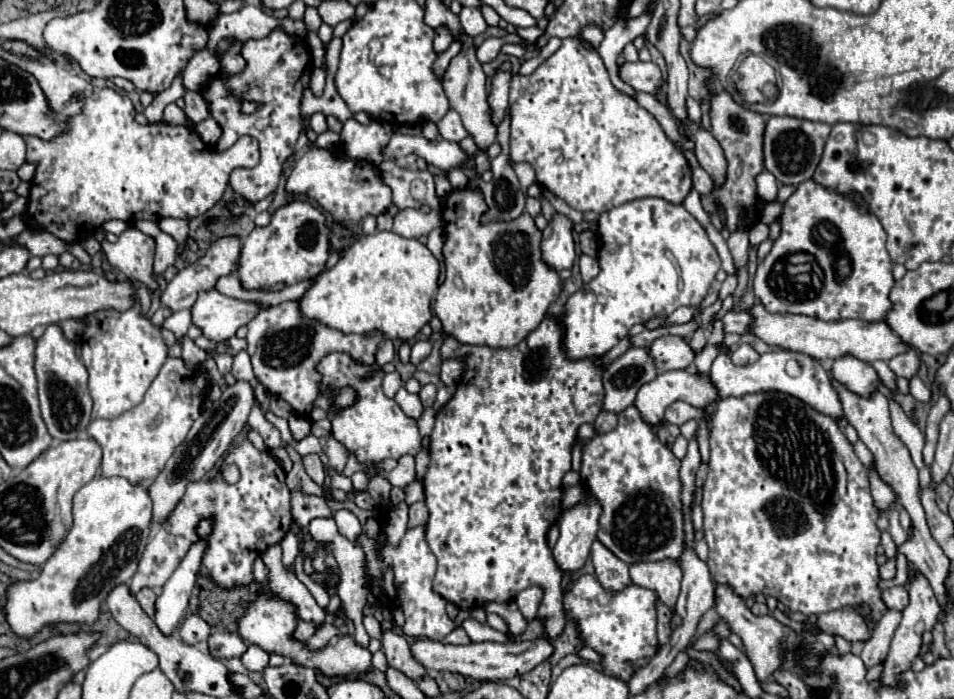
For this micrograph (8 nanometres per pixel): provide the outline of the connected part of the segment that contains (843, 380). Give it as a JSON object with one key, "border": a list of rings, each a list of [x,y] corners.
{"border":[[[852,354],[834,358],[830,376],[834,376],[834,380],[840,382],[846,390],[862,398],[870,398],[880,388],[880,376],[874,366]]]}

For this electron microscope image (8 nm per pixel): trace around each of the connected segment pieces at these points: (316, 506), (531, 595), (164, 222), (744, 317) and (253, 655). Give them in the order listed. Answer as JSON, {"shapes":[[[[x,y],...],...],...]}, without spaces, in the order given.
{"shapes":[[[[292,492],[292,516],[294,516],[294,522],[304,526],[312,520],[312,518],[318,518],[318,516],[330,516],[332,512],[328,510],[326,502],[318,496],[304,496],[300,492]]],[[[532,586],[532,588],[522,590],[522,592],[516,596],[518,610],[520,610],[524,616],[536,616],[540,598],[542,598],[542,590],[540,590],[538,586]]],[[[162,218],[162,220],[160,220],[160,228],[162,228],[166,234],[170,234],[170,236],[174,236],[174,238],[178,240],[178,244],[180,244],[180,246],[178,246],[178,252],[182,252],[182,248],[184,248],[184,244],[186,244],[189,236],[188,220]]],[[[746,310],[742,312],[728,312],[722,316],[722,324],[724,324],[724,332],[736,332],[736,334],[744,334],[748,332],[748,324],[750,324],[750,314]]],[[[248,644],[248,650],[242,656],[242,664],[250,670],[250,672],[260,672],[262,668],[268,666],[268,658],[270,654],[266,650],[262,650],[256,644]]]]}

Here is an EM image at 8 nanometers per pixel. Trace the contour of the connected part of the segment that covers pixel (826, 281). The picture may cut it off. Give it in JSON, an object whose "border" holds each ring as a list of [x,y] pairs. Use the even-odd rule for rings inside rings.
{"border":[[[806,180],[796,188],[794,196],[784,202],[780,226],[782,234],[774,242],[766,260],[760,262],[756,270],[756,298],[764,304],[768,312],[804,314],[826,322],[848,318],[866,322],[886,320],[888,312],[892,310],[892,300],[888,296],[894,286],[892,260],[884,248],[886,232],[878,218],[868,212],[858,196],[844,198],[828,188],[822,188],[814,180]],[[798,284],[802,284],[802,292],[796,288]]]}

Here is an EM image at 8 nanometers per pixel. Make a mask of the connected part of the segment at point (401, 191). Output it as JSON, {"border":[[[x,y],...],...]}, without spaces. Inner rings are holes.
{"border":[[[384,160],[378,166],[378,170],[380,170],[382,182],[392,188],[392,202],[398,208],[420,208],[426,202],[426,200],[414,200],[410,196],[410,182],[414,178],[422,178],[426,182],[428,194],[434,192],[434,178],[432,178],[432,174],[424,174],[420,170],[410,170],[410,168],[396,166],[396,162],[390,162],[390,160]]]}

